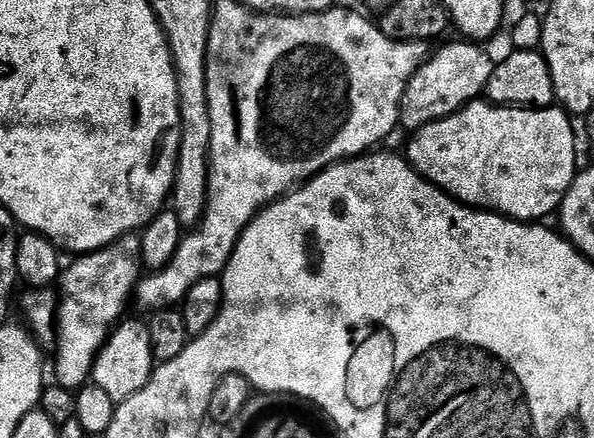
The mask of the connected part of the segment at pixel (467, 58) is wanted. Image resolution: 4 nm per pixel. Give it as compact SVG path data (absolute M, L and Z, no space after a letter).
M460 40L453 42L450 46L445 46L442 50L434 49L429 57L421 63L421 66L413 75L405 89L405 95L401 101L400 125L404 126L406 131L416 132L422 126L429 122L437 122L441 118L454 114L456 110L462 110L470 102L480 99L485 94L485 86L491 80L491 72L495 65L494 59L489 59L489 54L480 45L474 44L469 40Z

